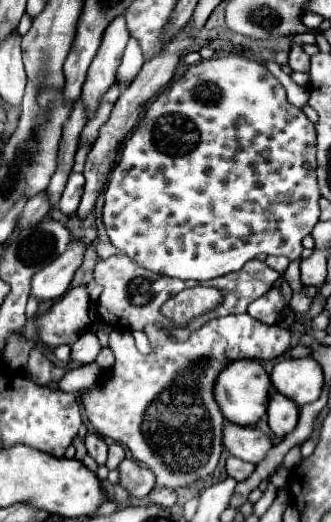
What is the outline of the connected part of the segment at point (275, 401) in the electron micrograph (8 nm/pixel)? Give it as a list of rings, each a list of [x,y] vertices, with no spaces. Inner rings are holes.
[[[272,391],[270,393],[270,399],[268,399],[268,425],[272,429],[274,435],[288,435],[294,427],[296,427],[296,421],[298,421],[298,405],[292,403],[292,399],[284,397],[282,393],[278,391]]]

